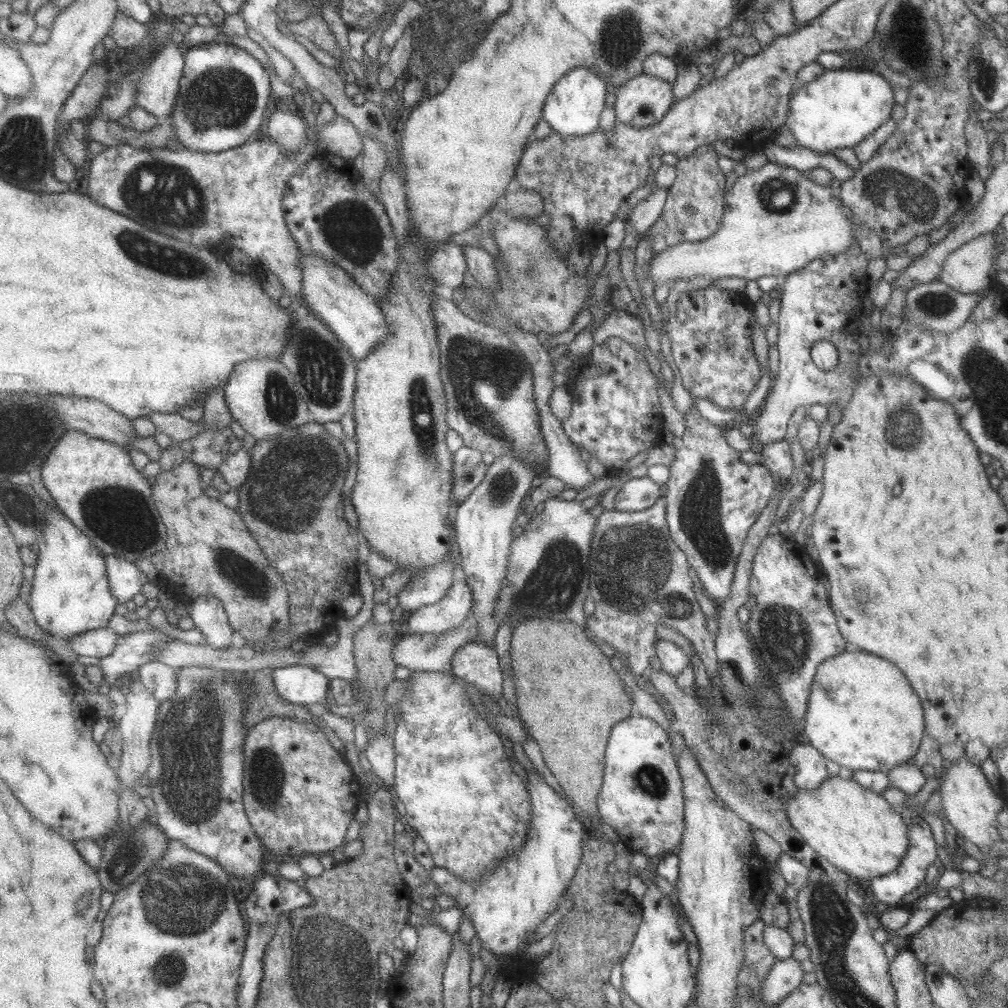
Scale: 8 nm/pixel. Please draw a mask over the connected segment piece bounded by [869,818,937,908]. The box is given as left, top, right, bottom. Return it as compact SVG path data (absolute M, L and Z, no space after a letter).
M912 818L905 823L907 833L907 852L905 856L897 864L894 871L884 874L883 876L873 877L870 880L870 891L875 898L876 907L897 907L901 901L901 896L909 894L911 890L915 890L925 878L925 870L927 866L931 866L935 862L936 848L935 842L931 836L929 825L923 819Z

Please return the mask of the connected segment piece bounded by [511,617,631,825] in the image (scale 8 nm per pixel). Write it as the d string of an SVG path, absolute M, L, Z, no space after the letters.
M531 617L513 628L511 636L511 654L512 668L518 685L518 714L519 716L522 716L523 721L527 724L528 730L531 732L531 737L538 744L545 767L551 771L558 782L563 784L565 794L567 794L567 797L573 802L573 805L577 807L579 815L593 825L599 821L597 819L597 812L599 812L599 809L596 807L596 800L597 796L599 796L600 789L604 784L604 770L606 767L604 756L606 755L608 738L611 735L612 728L615 727L617 723L629 718L629 706L631 706L631 700L629 700L629 696L623 692L621 678L617 676L617 672L611 670L609 660L607 660L607 654L603 656L603 654L599 652L599 646L595 646L594 642L589 642L589 640L587 640L587 634L583 634L581 627L582 625L578 625L576 622L570 620L558 621L553 619L542 619L541 617Z

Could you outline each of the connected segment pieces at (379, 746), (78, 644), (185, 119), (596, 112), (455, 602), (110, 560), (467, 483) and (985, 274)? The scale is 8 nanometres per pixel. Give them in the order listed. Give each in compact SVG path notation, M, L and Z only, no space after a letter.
M380 735L368 742L365 754L370 761L372 771L383 781L385 788L396 790L396 742L395 738Z
M109 627L98 628L70 638L69 646L77 655L102 659L115 652L120 637Z
M230 42L193 47L186 54L180 95L171 120L182 147L223 152L249 142L261 128L269 104L269 72L265 66Z
M574 68L552 90L544 108L544 120L554 132L563 136L584 136L599 127L600 112L604 110L605 82L597 72L589 68Z
M462 579L453 583L447 596L436 605L427 605L412 612L408 632L415 634L445 634L461 626L474 612L475 596Z
M105 554L108 565L108 577L112 585L112 593L121 604L134 600L137 594L143 592L143 587L149 578L132 560L121 560L115 554Z
M465 445L455 455L453 500L469 499L469 495L485 480L489 465L483 462L480 450Z
M987 233L959 246L945 258L939 281L962 294L987 289L997 272L993 265L993 247L997 238L994 233Z

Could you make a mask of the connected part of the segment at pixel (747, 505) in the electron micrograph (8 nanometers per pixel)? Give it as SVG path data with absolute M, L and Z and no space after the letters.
M694 401L691 413L683 415L682 445L675 449L674 459L668 466L669 476L663 485L666 525L671 540L681 549L688 566L695 570L705 596L713 602L724 601L728 597L736 562L749 527L760 512L767 508L778 479L760 461L754 466L746 464L746 460L742 461L739 453L727 444L725 430L705 420L694 408Z

